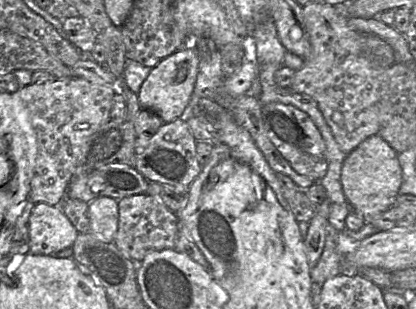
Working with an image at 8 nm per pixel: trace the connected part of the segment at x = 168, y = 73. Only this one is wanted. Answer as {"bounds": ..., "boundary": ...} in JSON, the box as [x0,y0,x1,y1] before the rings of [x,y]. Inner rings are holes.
{"bounds":[138,48,200,123],"boundary":[[[184,48],[177,50],[170,56],[161,60],[152,68],[148,77],[142,83],[138,95],[140,107],[156,113],[164,123],[178,119],[189,104],[194,90],[200,54],[197,48]]]}

